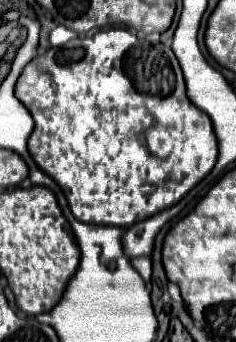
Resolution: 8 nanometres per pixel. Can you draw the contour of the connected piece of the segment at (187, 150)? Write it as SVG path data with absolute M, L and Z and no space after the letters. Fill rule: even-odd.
M108 28L108 30L94 32L86 38L74 38L60 48L50 48L44 56L36 56L30 64L26 64L26 68L22 70L22 74L16 82L16 98L28 108L28 112L34 118L34 130L28 138L28 150L32 154L34 162L38 164L40 170L44 170L48 176L52 176L58 182L58 186L62 188L62 192L68 200L72 214L80 222L128 228L140 220L146 220L148 216L152 216L160 210L166 210L166 208L174 206L176 202L180 202L182 196L186 196L216 164L218 142L216 142L216 136L212 130L212 122L210 122L208 114L198 110L188 100L182 70L178 66L176 56L174 54L166 56L166 52L154 50L146 40L140 40L138 36L134 36L122 28Z

